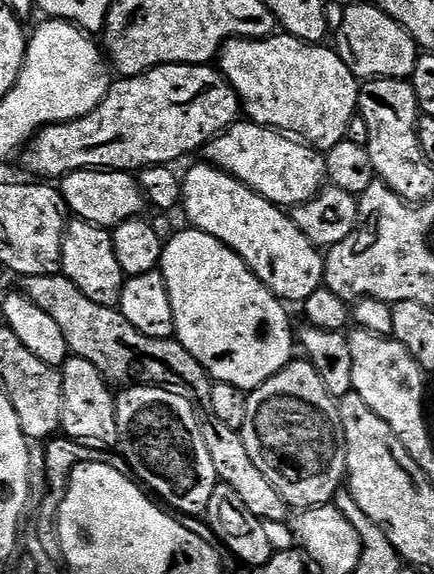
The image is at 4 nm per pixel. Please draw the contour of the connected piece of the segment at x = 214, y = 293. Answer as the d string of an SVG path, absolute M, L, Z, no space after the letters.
M185 227L181 233L180 230L173 232L172 236L166 241L164 253L160 257L158 268L164 274L164 282L170 295L170 307L174 311L175 340L179 341L182 347L186 347L186 351L190 351L190 355L194 355L194 359L198 359L198 363L202 363L202 367L208 372L208 376L212 378L213 382L230 383L239 389L251 391L257 389L262 383L266 383L266 379L270 379L278 371L285 369L288 366L288 362L293 360L292 345L294 349L294 329L292 333L292 325L288 322L288 313L284 310L287 308L282 304L279 297L275 297L249 271L246 262L234 250L229 249L227 245L223 245L217 237L211 237L210 234L203 233L201 229L193 229L191 227Z

